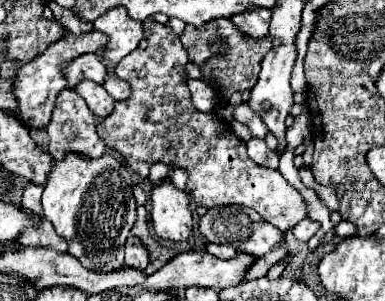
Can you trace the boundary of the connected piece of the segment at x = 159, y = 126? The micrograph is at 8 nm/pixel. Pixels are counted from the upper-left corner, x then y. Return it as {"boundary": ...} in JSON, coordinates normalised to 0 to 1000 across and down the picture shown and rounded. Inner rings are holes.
{"boundary":[[[377,66],[371,100],[377,113],[361,153],[299,219],[299,246],[340,286],[340,326],[299,339],[288,385],[252,419],[273,478],[304,498],[366,591],[387,585],[387,551],[403,538],[481,558],[491,585],[486,631],[501,645],[512,684],[621,678],[657,691],[735,771],[797,724],[803,678],[725,565],[662,545],[636,505],[636,472],[605,445],[574,385],[558,372],[512,372],[496,352],[475,259],[491,199],[465,120],[439,86],[397,66]],[[449,452],[460,452],[455,492]]]}

